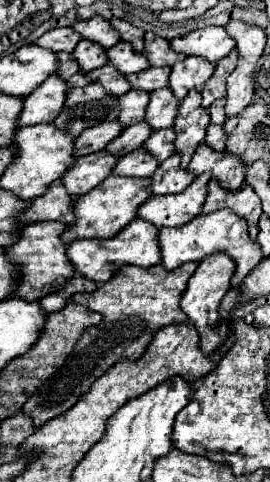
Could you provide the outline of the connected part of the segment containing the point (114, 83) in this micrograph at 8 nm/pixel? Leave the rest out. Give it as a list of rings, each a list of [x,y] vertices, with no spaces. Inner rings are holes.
[[[105,64],[101,68],[95,68],[91,72],[87,72],[87,78],[91,82],[101,84],[111,96],[121,96],[125,92],[129,92],[129,82],[125,80],[123,74],[117,72],[117,68],[113,68],[111,64]]]

